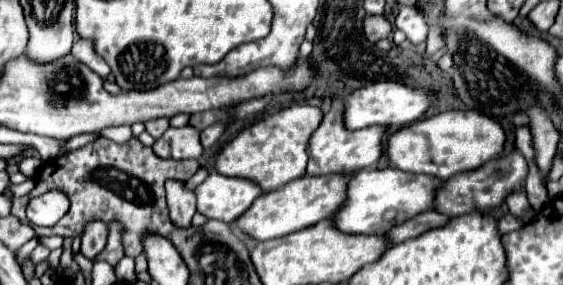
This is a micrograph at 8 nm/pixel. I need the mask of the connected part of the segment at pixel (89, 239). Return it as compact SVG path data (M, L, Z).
M103 222L87 224L85 234L81 238L81 254L89 260L95 260L97 254L103 252L105 244L107 244L107 226Z

